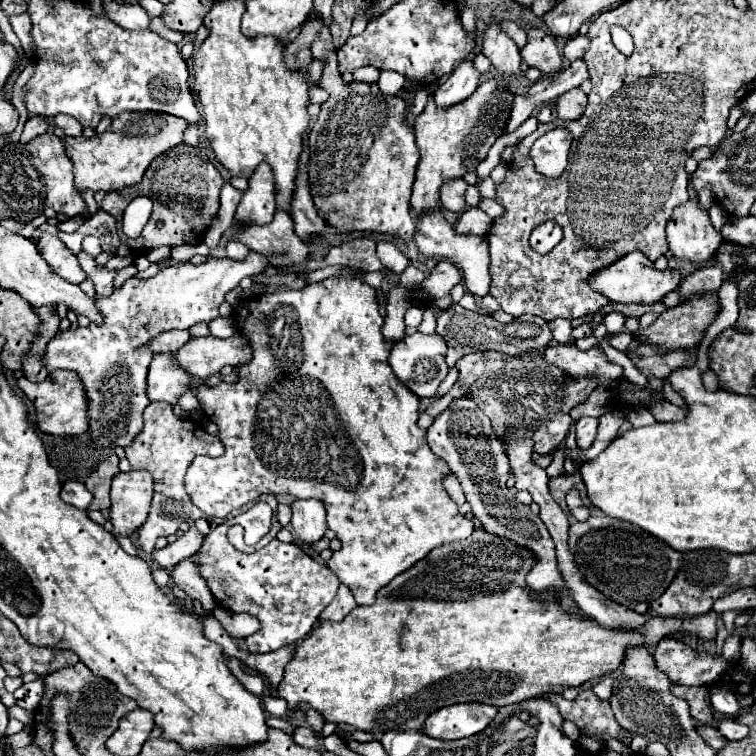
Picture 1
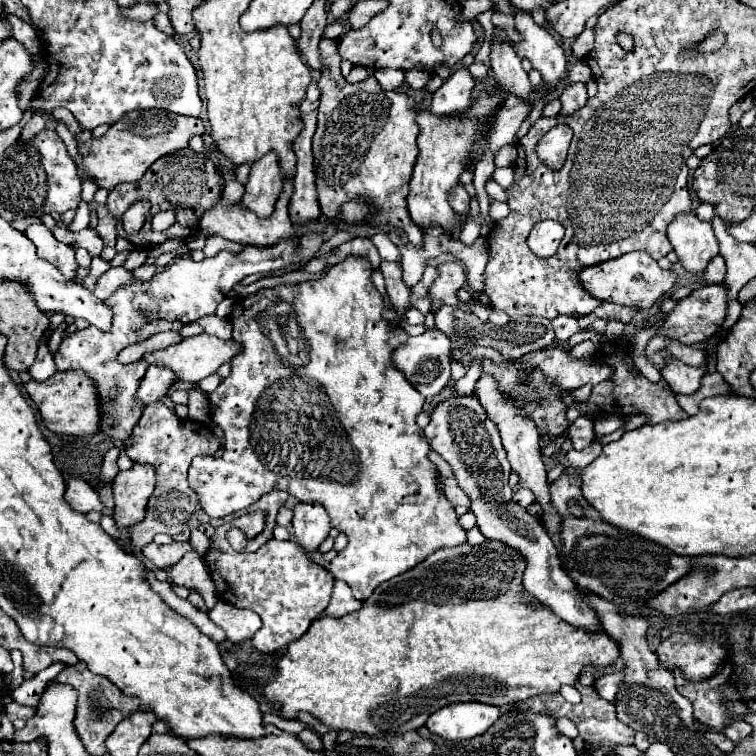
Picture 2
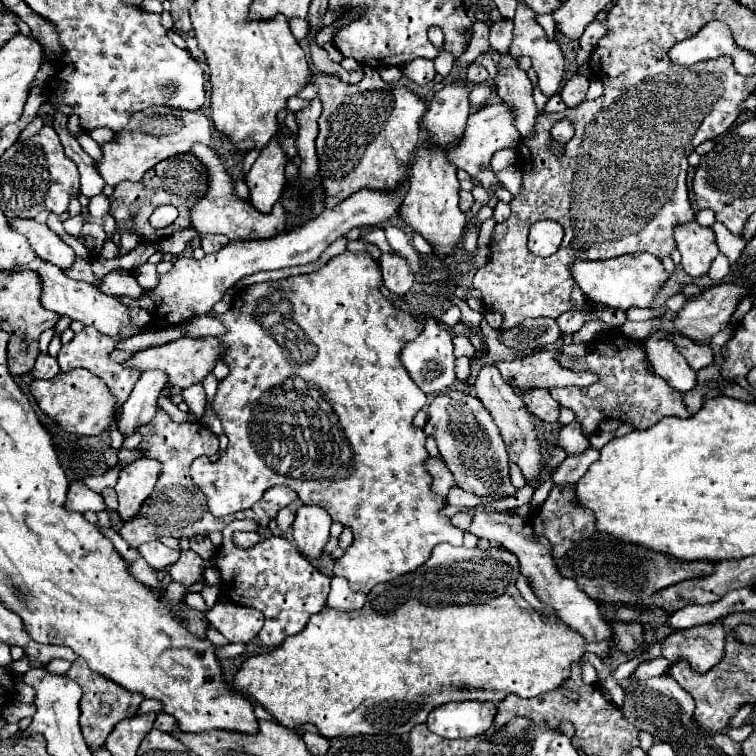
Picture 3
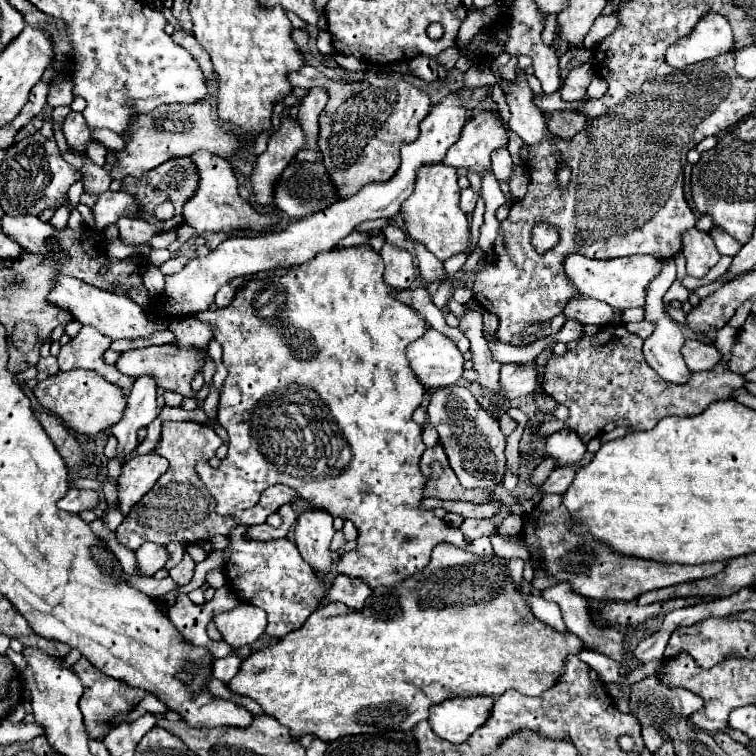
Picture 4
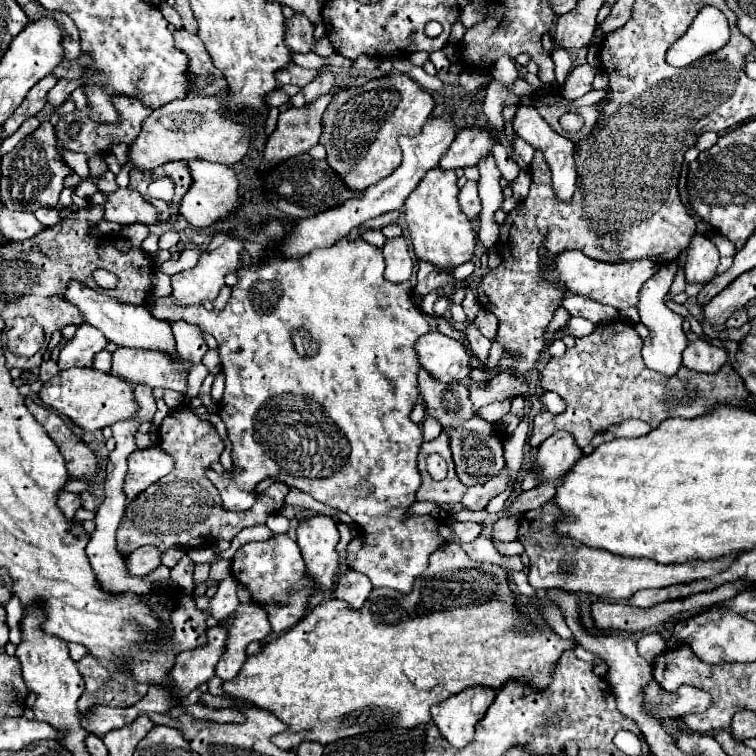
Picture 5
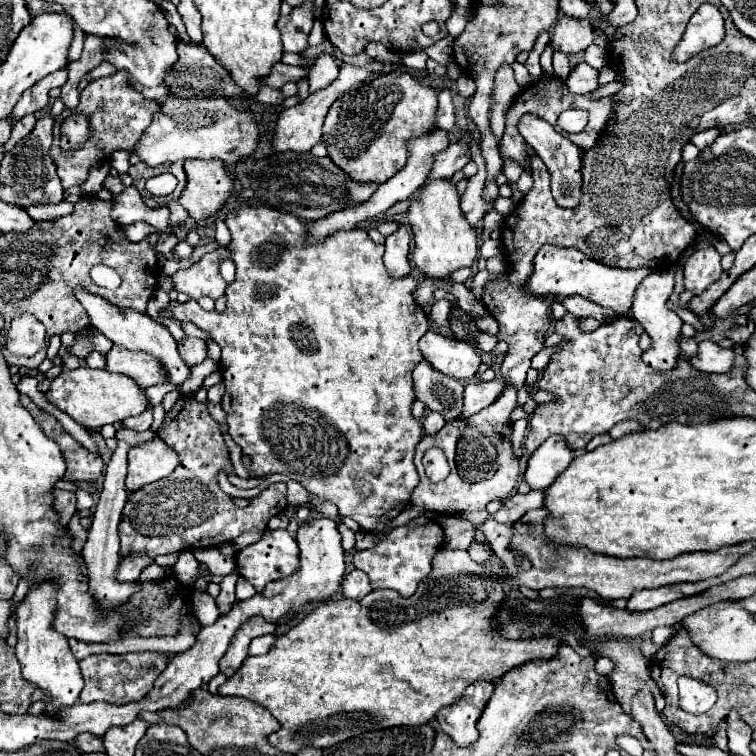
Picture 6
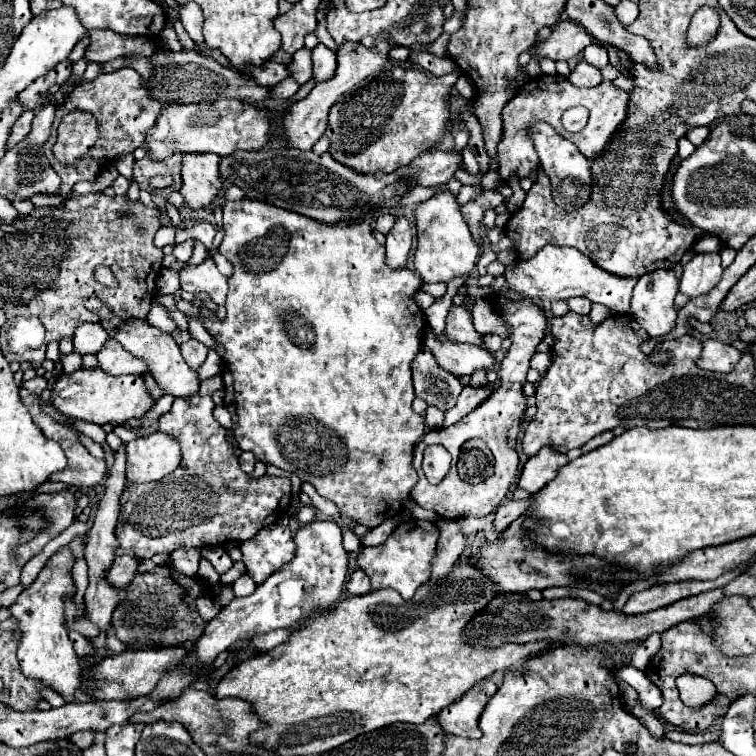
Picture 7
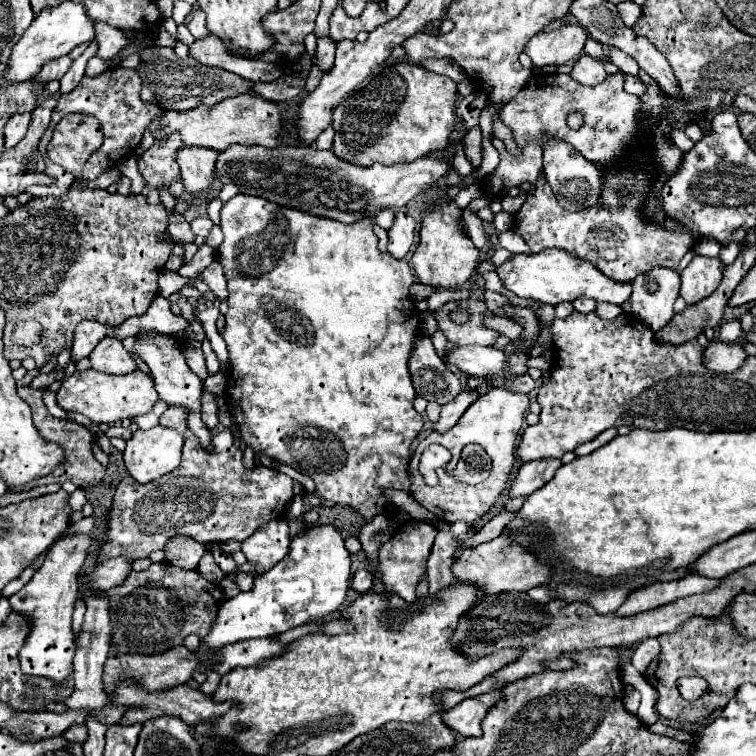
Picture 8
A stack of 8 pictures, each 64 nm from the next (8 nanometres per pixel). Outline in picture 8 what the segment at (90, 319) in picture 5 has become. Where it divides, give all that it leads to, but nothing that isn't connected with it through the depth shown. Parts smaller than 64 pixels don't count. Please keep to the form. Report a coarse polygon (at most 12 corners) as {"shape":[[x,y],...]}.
{"shape":[[134,336],[160,400],[186,408],[186,426],[204,450],[202,380],[172,336]]}

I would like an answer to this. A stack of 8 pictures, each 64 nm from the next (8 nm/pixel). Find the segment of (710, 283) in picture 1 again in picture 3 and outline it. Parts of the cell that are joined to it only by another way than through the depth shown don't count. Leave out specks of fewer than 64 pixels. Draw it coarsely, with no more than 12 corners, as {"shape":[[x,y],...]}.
{"shape":[[724,254],[712,262],[708,276],[720,282],[730,272],[730,262]]}

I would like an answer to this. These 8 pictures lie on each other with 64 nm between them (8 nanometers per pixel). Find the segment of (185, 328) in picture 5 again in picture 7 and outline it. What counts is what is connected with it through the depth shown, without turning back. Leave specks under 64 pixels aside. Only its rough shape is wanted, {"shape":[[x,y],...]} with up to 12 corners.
{"shape":[[190,338],[180,346],[192,370],[204,364],[208,348]]}

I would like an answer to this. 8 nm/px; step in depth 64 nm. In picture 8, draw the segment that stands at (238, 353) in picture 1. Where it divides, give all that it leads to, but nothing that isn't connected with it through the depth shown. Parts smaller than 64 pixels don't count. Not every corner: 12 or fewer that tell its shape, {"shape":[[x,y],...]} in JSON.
{"shape":[[110,336],[88,356],[98,372],[128,374],[136,362]]}

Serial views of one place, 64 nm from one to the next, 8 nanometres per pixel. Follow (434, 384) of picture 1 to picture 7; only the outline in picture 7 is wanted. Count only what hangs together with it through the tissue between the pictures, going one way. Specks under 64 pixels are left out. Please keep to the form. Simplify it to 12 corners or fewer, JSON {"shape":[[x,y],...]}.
{"shape":[[424,342],[438,364],[454,376],[492,370],[496,356],[472,344]]}

